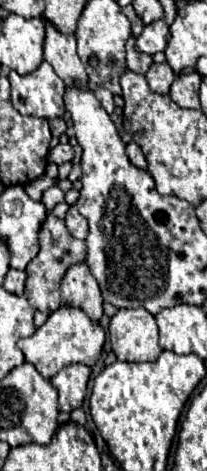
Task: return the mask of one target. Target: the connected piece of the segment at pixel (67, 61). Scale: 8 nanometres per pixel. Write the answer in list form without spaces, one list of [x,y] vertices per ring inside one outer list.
[[[48,20],[46,24],[46,40],[44,40],[44,60],[54,68],[54,72],[72,86],[74,80],[80,80],[82,86],[88,84],[88,76],[82,68],[82,62],[76,54],[76,36],[58,32]]]

